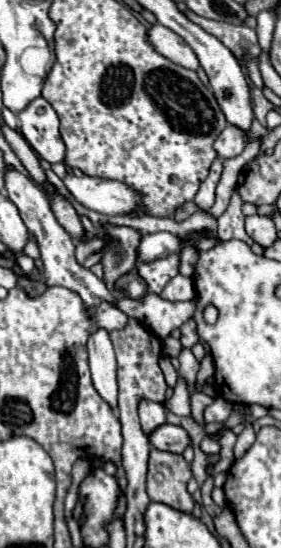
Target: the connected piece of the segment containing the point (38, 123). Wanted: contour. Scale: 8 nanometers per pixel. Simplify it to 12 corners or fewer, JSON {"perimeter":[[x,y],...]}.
{"perimeter":[[43,97],[17,113],[19,131],[41,159],[63,161],[59,119]]}

